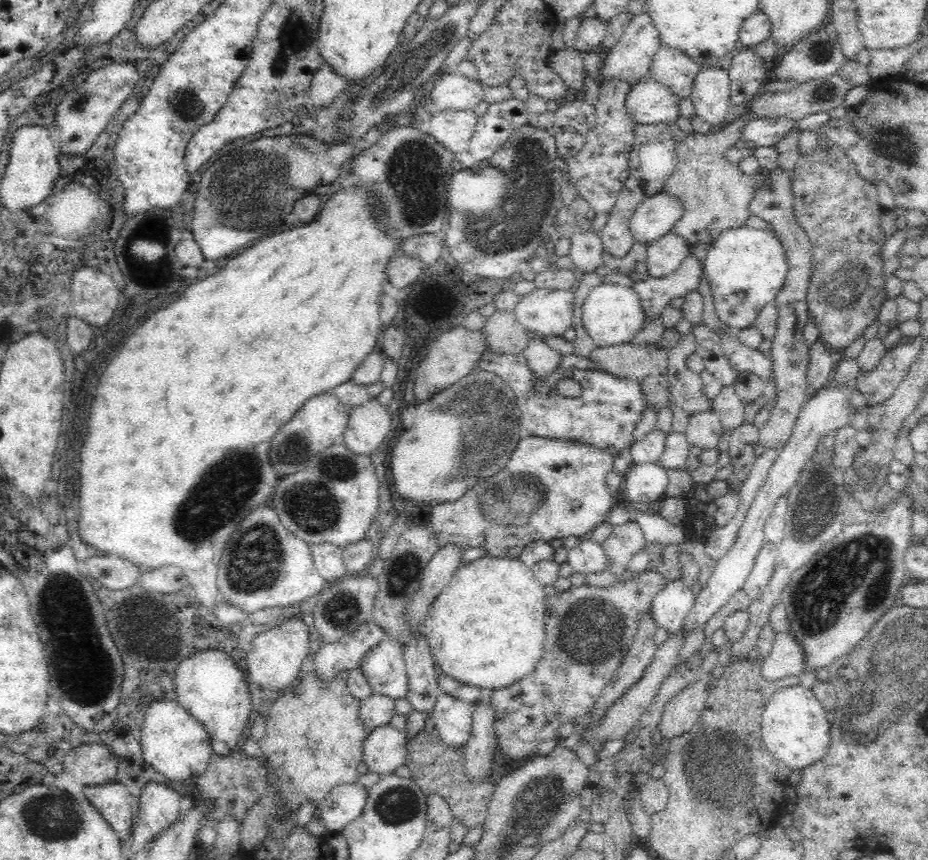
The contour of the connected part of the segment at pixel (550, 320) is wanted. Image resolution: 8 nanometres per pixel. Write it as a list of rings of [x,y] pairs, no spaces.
[[[537,288],[520,297],[514,308],[516,321],[534,334],[562,336],[571,327],[574,293],[570,289]]]

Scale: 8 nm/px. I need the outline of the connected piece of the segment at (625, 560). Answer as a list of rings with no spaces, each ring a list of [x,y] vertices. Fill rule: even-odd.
[[[634,521],[614,527],[601,544],[606,553],[606,571],[612,575],[620,575],[627,570],[630,559],[647,545],[640,525]]]

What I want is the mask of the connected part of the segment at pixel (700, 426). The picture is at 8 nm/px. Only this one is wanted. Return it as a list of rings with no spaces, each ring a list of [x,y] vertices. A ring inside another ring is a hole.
[[[706,410],[700,417],[691,417],[685,429],[689,442],[701,450],[716,448],[722,433],[722,423],[712,410]]]

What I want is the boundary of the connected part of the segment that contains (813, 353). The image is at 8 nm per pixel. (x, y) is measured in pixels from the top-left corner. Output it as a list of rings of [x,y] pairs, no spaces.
[[[816,340],[809,348],[809,367],[807,370],[807,387],[805,388],[808,398],[815,396],[816,392],[824,388],[832,379],[832,356],[831,349],[820,340]]]

